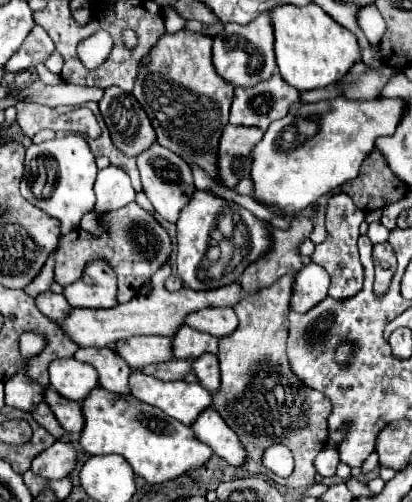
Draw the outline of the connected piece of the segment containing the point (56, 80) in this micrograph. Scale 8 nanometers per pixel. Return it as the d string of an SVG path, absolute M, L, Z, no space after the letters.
M43 63L36 66L36 72L39 75L41 81L47 85L53 86L62 82L61 76L49 72Z

